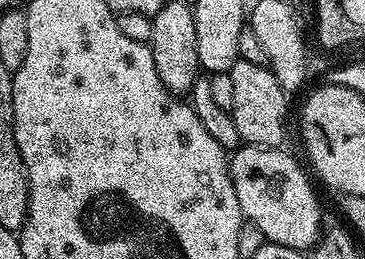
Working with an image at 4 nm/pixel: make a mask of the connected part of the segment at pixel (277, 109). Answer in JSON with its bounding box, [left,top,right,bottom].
[228,58,290,148]

